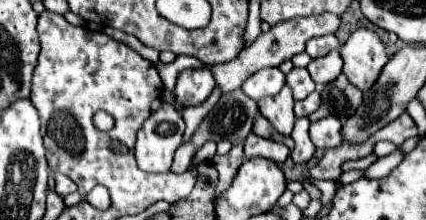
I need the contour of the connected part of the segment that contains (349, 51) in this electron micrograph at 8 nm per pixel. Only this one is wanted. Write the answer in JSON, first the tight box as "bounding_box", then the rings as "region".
{"bounding_box":[341,29,389,91],"region":[[[369,29],[353,31],[341,47],[341,57],[345,61],[345,77],[361,91],[369,91],[373,87],[383,65],[389,61],[381,39]]]}

